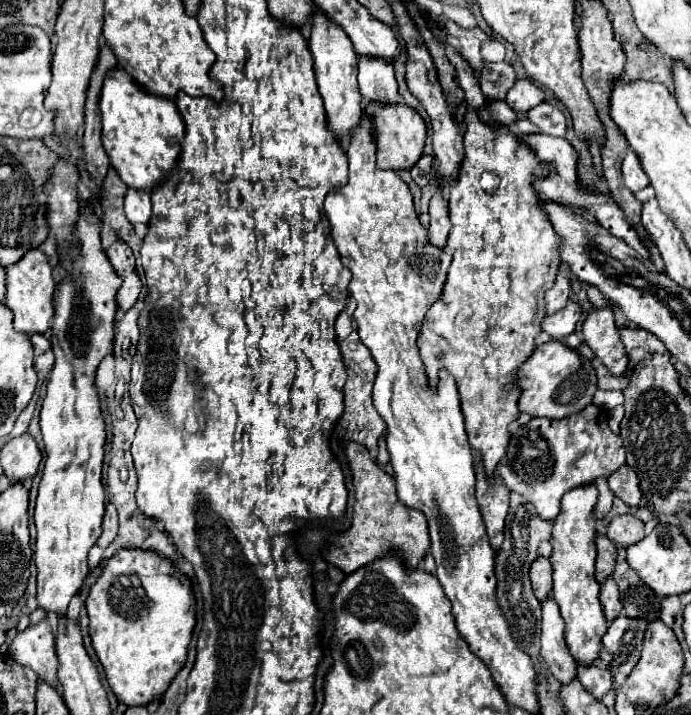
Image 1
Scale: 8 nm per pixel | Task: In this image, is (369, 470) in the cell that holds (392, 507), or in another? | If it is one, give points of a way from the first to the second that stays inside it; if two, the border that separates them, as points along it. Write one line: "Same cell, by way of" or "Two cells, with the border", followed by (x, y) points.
Same cell, by way of (374, 489)

